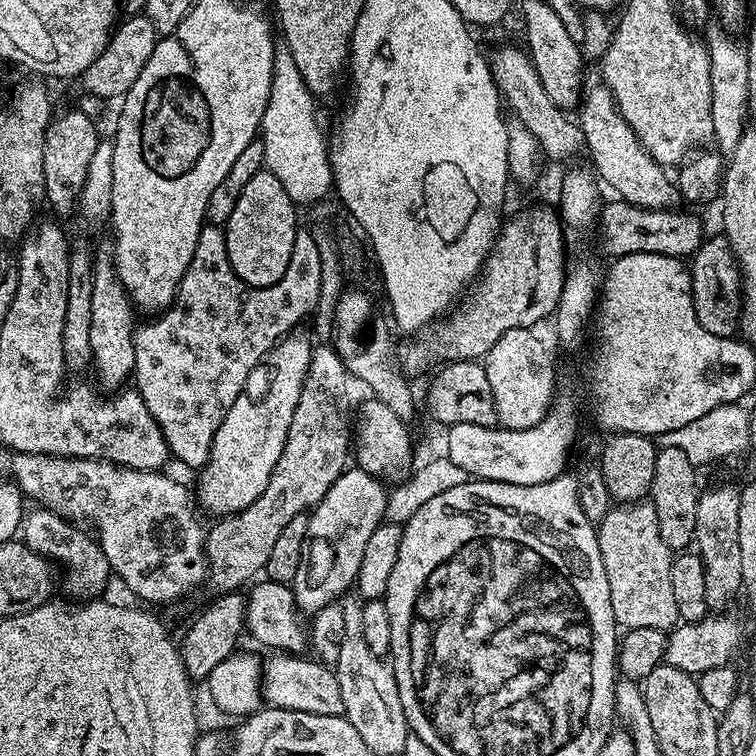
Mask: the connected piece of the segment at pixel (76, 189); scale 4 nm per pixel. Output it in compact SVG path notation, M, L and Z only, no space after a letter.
M79 110L57 115L46 130L46 142L42 150L42 174L44 175L44 198L47 207L57 212L55 215L73 215L77 207L80 191L86 182L86 170L90 167L90 158L98 148L101 133L96 133L97 121Z

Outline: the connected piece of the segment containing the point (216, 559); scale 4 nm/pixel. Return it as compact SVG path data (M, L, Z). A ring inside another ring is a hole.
M313 347L310 370L306 370L306 382L302 386L302 398L298 398L298 407L294 409L294 418L290 421L290 434L286 434L282 458L278 458L278 466L266 490L262 490L260 497L242 511L217 519L213 523L216 525L213 528L211 525L207 533L206 551L210 565L210 584L212 580L217 593L235 592L243 589L249 582L255 581L264 572L266 562L270 558L270 549L274 547L274 541L278 534L282 534L290 518L303 516L315 508L317 502L326 494L326 490L330 490L330 486L334 486L334 482L346 471L350 449L353 447L354 417L365 399L364 383L354 374L350 374L350 370L346 370L335 347Z

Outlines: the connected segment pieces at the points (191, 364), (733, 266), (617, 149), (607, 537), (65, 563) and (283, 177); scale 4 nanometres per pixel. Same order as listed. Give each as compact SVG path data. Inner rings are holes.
M205 226L201 228L198 234L198 246L194 250L194 258L190 258L190 266L186 266L186 274L182 278L182 282L176 288L176 296L172 300L171 306L165 308L159 313L149 324L141 323L134 333L134 388L140 393L140 397L146 402L146 410L150 410L150 414L154 418L154 422L158 422L158 426L162 430L166 442L168 443L169 453L173 457L176 456L188 468L199 470L204 467L205 462L210 458L210 450L214 442L214 436L218 434L218 428L222 426L222 418L226 418L226 410L230 410L230 406L234 406L234 402L242 395L245 395L248 379L252 376L252 371L256 367L265 363L266 357L279 340L283 340L289 335L304 319L306 321L313 315L318 306L318 298L321 293L321 255L318 254L318 245L315 241L314 234L311 230L297 231L294 238L294 254L290 254L290 266L286 266L286 274L282 274L282 278L274 286L266 286L265 288L252 288L246 282L242 282L242 278L238 278L238 274L234 274L234 270L230 266L230 258L226 254L226 242L224 241L224 233L219 227Z
M723 234L709 235L690 257L694 314L706 330L732 336L740 318L740 267Z
M592 70L587 73L584 91L580 94L579 112L578 123L584 135L584 148L592 159L591 167L605 185L608 183L616 191L613 193L619 199L643 208L675 209L679 205L676 203L681 203L677 181L673 177L671 180L664 173L667 172L665 165L659 164L638 142L626 118L622 118L614 102L614 94L602 83L599 71Z
M651 502L616 504L602 518L596 533L598 550L602 550L602 566L606 566L606 582L610 582L610 606L621 629L650 626L654 630L671 630L680 620L678 602L674 602L674 590L670 583L670 566L674 559L673 549L662 542L658 534L658 514L654 514Z
M36 506L24 517L22 539L30 550L42 554L53 565L65 568L64 588L76 602L87 602L105 595L104 587L108 584L108 576L113 575L112 568L106 562L106 554L102 554L100 541L91 531L85 530L79 523L59 516L50 508Z
M286 50L277 51L274 58L274 78L270 86L270 98L266 112L262 114L258 139L264 147L264 168L286 189L293 204L311 206L324 200L333 191L332 167L328 158L329 141L320 129L316 117L316 104L312 92L306 86L294 58Z

